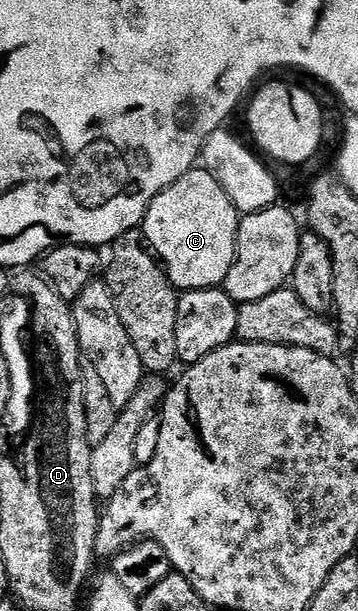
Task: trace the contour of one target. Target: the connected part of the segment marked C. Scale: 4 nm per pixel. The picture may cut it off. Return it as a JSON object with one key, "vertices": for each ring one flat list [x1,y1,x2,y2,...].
{"vertices":[[196,167,181,179,174,181,168,189,161,190,152,199,151,206,143,216,141,234,143,233,144,238,142,237,142,240,149,246,161,269,167,272,168,279,179,288,179,291,213,289,226,282,235,262,235,240,239,234,240,220,239,210,231,202,229,195,225,195,217,179,213,179,213,175,206,169]]}

